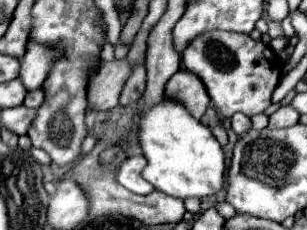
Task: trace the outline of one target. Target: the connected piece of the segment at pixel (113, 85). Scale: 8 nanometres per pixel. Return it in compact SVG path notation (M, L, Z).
M126 58L102 62L100 72L94 76L88 88L88 102L94 110L110 110L118 106L118 98L126 80L132 74L132 66Z

